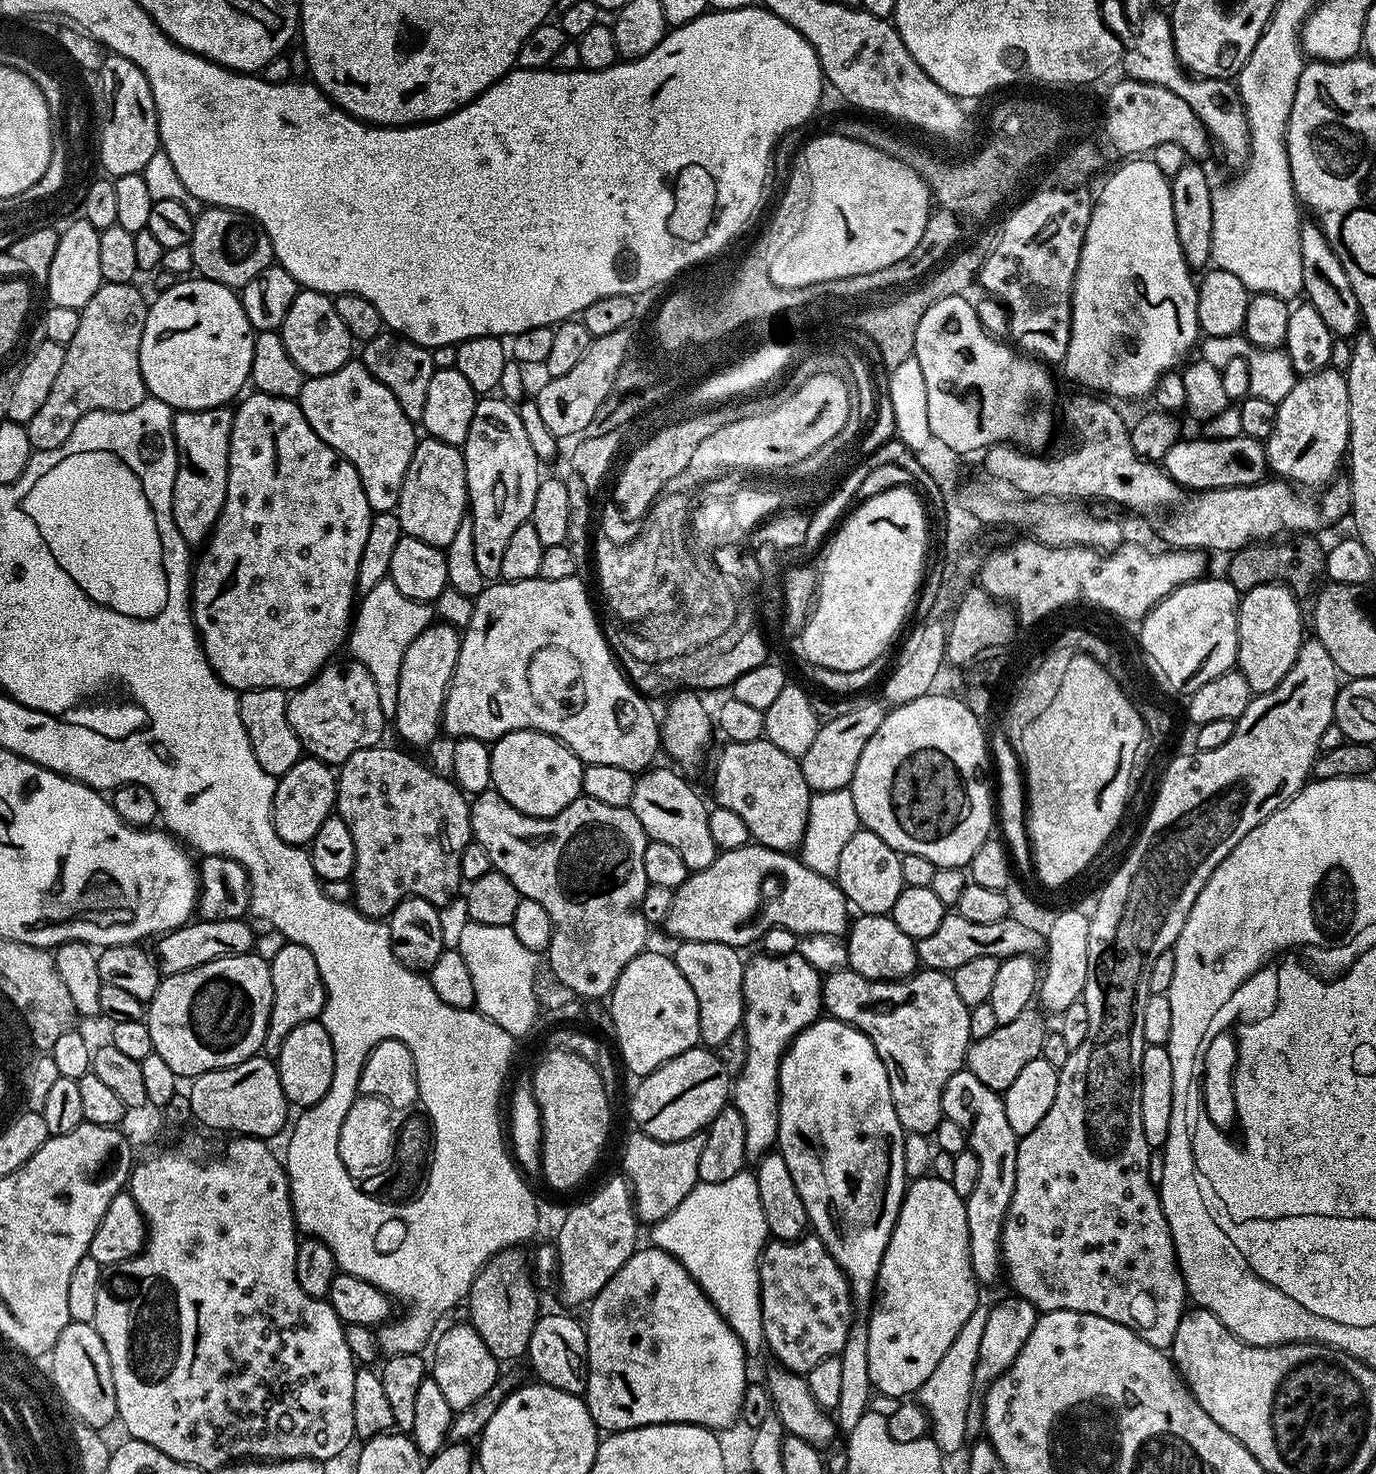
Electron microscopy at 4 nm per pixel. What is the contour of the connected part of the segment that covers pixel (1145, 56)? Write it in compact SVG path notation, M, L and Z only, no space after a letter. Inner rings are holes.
M1145 11L1135 25L1136 37L1127 45L1122 57L1122 68L1134 80L1161 84L1166 90L1174 90L1194 110L1202 126L1208 131L1208 139L1220 151L1224 164L1228 168L1239 169L1248 163L1252 147L1253 133L1248 131L1248 119L1244 113L1244 104L1239 91L1232 82L1193 78L1185 72L1176 56L1172 41L1172 22L1167 11ZM1137 27L1137 28L1136 28Z

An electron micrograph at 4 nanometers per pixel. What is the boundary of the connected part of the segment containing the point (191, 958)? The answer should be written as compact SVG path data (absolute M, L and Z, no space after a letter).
M193 919L173 932L165 932L155 941L154 959L160 969L161 977L182 974L186 970L194 970L206 962L214 962L217 956L246 956L253 951L258 939L252 933L247 919L243 920L202 920Z

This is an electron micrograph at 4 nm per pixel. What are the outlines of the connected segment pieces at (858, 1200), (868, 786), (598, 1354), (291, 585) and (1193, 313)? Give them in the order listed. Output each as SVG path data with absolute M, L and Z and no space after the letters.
M821 1018L815 1020L810 1027L802 1030L792 1040L784 1057L780 1059L780 1117L778 1118L778 1134L776 1143L782 1158L786 1158L786 1166L790 1170L790 1178L794 1178L794 1186L798 1186L798 1194L802 1198L802 1206L806 1206L806 1214L811 1231L830 1250L830 1258L838 1262L839 1268L846 1274L851 1287L853 1303L867 1307L874 1298L877 1274L880 1273L882 1254L890 1242L890 1234L896 1225L900 1213L900 1203L904 1200L906 1177L902 1166L902 1150L904 1149L904 1128L898 1122L898 1114L894 1110L894 1102L890 1094L890 1082L886 1074L886 1066L882 1058L878 1058L878 1050L870 1042L866 1034L862 1034L854 1026L843 1024L840 1020Z
M929 694L922 698L914 698L914 702L897 704L891 710L885 711L882 726L874 730L874 738L866 742L866 750L862 750L862 758L858 758L858 766L854 770L854 778L850 791L854 798L854 810L858 810L861 825L867 831L878 834L886 846L901 854L922 854L922 858L930 858L937 868L964 868L971 865L974 854L978 854L978 846L986 842L992 835L992 820L994 824L994 792L988 789L988 764L990 768L990 740L984 737L981 717L971 712L967 703L956 696L936 696Z
M647 1247L633 1252L618 1274L614 1274L587 1305L588 1413L597 1429L608 1434L651 1424L697 1424L699 1428L713 1430L728 1428L740 1420L744 1389L750 1380L744 1369L746 1353L742 1342L691 1274L662 1249Z
M253 391L251 395L245 395L235 405L232 414L226 502L222 506L216 527L212 529L212 535L206 541L206 547L203 549L205 552L201 554L197 564L195 561L194 571L190 576L190 607L192 619L196 621L196 631L204 649L204 656L208 664L216 671L216 677L229 688L233 690L249 688L295 690L303 684L310 683L320 673L321 668L337 655L335 652L339 650L340 644L342 648L350 635L354 605L358 600L356 591L358 562L362 562L362 550L366 547L366 534L370 534L370 522L374 513L370 502L366 502L366 490L362 490L358 470L354 470L354 466L350 466L346 458L342 458L333 448L326 446L326 442L322 442L318 434L314 434L310 422L306 422L300 405L295 399L271 396L257 391Z
M1132 158L1109 178L1101 190L1100 196L1095 197L1090 222L1086 226L1086 238L1082 242L1082 254L1078 258L1078 270L1074 274L1072 287L1072 321L1070 322L1070 346L1066 350L1062 361L1062 369L1076 384L1081 384L1081 389L1091 390L1096 394L1103 394L1108 398L1121 396L1124 400L1136 400L1139 396L1151 397L1156 391L1156 383L1168 372L1185 363L1184 355L1195 349L1201 335L1198 322L1198 294L1197 281L1194 279L1193 269L1188 267L1186 258L1183 257L1182 247L1178 244L1177 231L1174 228L1174 209L1171 205L1171 186L1169 177L1164 176L1151 158Z

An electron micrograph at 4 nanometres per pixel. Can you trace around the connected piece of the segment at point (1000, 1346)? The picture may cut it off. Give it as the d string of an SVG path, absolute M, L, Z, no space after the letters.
M1017 1296L1009 1297L989 1307L990 1312L981 1337L978 1358L973 1372L973 1382L964 1428L970 1428L972 1434L979 1434L980 1436L983 1435L984 1428L985 1396L989 1392L990 1385L1013 1364L1014 1358L1021 1352L1026 1338L1030 1336L1030 1331L1036 1325L1038 1310L1033 1304Z

